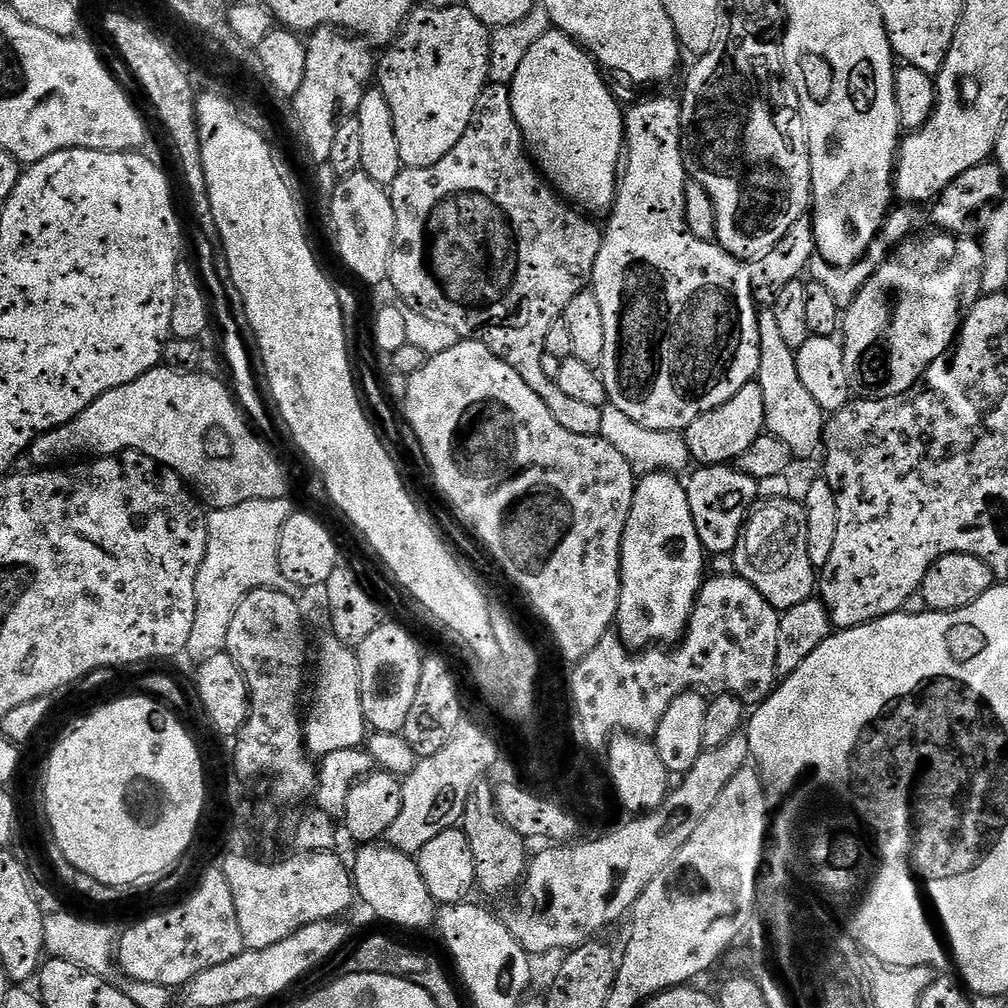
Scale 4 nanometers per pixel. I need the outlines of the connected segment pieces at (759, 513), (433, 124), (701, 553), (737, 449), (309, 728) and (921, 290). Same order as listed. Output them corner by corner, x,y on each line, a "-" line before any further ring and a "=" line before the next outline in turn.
799,499
764,500
745,520
730,559
742,579
754,585
777,610
811,600
817,591
818,570
810,562
806,510
=
463,6
451,8
413,7
404,21
399,36
378,60
374,73
378,91
390,102
390,114
394,114
394,134
398,137
398,158
406,168
434,166
458,146
462,134
470,126
478,94
489,83
490,32
470,9
=
656,471
641,475
636,485
634,502
630,518
626,522
620,551
620,601
615,623
620,639
632,650
664,646
669,642
679,641
688,631
688,620
692,617
696,596
700,592
700,585
706,579
706,553
698,538
698,530
694,530
688,489
679,478
679,475
671,471
=
753,382
742,386
742,390
738,390
738,394
730,398
730,402
722,402
722,406
702,413
684,429
682,435
688,444
691,459
700,466
739,461
740,455
750,450
750,446
754,446
758,437
765,435
765,414
766,406
762,402
759,383
=
331,634
320,644
320,673
316,676
316,697
304,720
304,742
313,757
323,758
334,750
361,747
366,740
360,693
360,661
357,653
=
953,234
935,235
936,236
928,236
925,240
909,238
900,244
877,272
861,286
860,292
854,297
852,303
847,305
846,311
843,313
842,343
844,346
844,361
846,362
846,378
848,379
849,389
851,389
857,397
866,400
881,400
882,398
894,398
895,396
901,396
904,392
909,392
915,384
920,383
927,368
930,367
943,352
948,351
948,349
952,347
956,335
960,332
961,324
964,323
964,320
974,305
980,301
982,295
984,255
982,254
979,243
977,243
975,239

